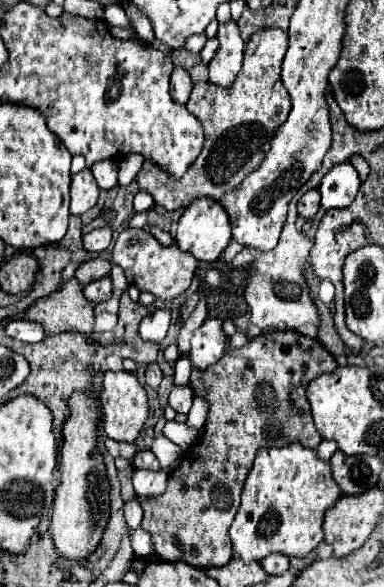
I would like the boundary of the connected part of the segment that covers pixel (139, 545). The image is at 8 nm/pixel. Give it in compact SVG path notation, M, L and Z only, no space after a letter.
M137 527L137 529L133 531L133 535L131 535L131 547L133 547L135 555L139 555L139 557L149 557L149 555L153 555L151 535L149 535L145 529L141 529L141 527Z

